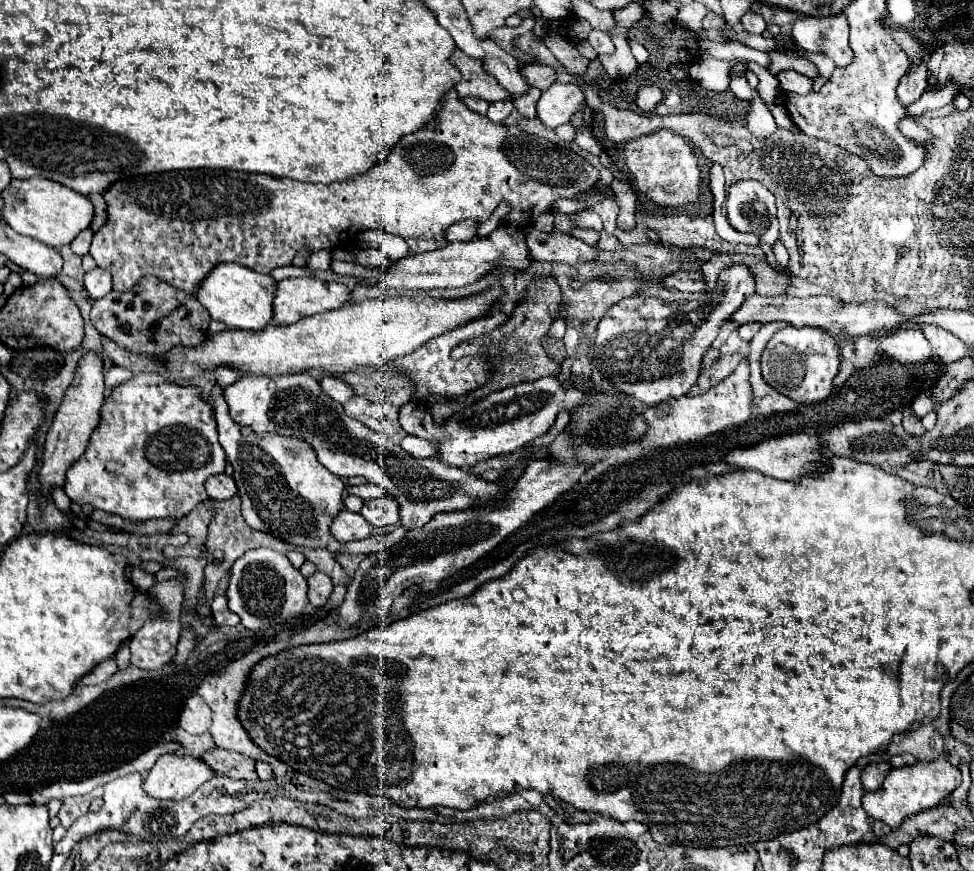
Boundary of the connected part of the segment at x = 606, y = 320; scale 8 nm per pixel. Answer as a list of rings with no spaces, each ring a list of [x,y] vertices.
[[[734,264],[720,272],[716,288],[706,292],[702,300],[664,302],[648,296],[622,298],[610,306],[598,322],[592,344],[592,364],[616,390],[646,406],[688,394],[700,374],[702,356],[720,326],[754,294],[754,288],[756,280],[752,268]]]

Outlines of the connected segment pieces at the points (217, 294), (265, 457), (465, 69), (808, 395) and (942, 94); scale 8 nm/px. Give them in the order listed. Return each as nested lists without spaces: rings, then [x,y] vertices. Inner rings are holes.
[[[224,262],[200,282],[196,292],[198,302],[208,310],[212,320],[224,322],[232,330],[262,330],[272,318],[272,298],[276,280],[268,274],[258,274],[234,262]]]
[[[215,384],[211,392],[214,405],[214,416],[218,422],[220,444],[228,456],[228,462],[234,468],[234,480],[238,486],[238,496],[242,498],[242,514],[248,526],[270,532],[286,542],[296,546],[320,548],[326,546],[332,552],[347,552],[350,554],[379,554],[398,544],[406,530],[396,528],[388,534],[370,536],[363,540],[350,541],[345,544],[338,542],[330,534],[332,518],[344,508],[342,494],[344,482],[328,472],[312,454],[304,440],[296,440],[294,436],[260,436],[256,432],[242,436],[240,426],[230,418],[222,389]]]
[[[456,48],[454,54],[450,56],[450,62],[462,74],[462,80],[454,86],[460,98],[464,98],[464,96],[476,96],[476,98],[482,98],[486,102],[508,100],[510,98],[508,92],[496,82],[496,78],[484,72],[480,60],[470,58],[470,56],[466,56],[464,52],[460,52]]]
[[[788,326],[776,332],[776,336],[768,342],[760,364],[764,380],[774,390],[786,394],[794,402],[810,404],[824,400],[832,392],[834,378],[840,370],[840,348],[838,342],[828,332],[820,332],[820,328]]]
[[[948,84],[946,88],[942,88],[942,90],[940,90],[940,88],[936,88],[936,90],[928,90],[928,92],[922,94],[920,100],[916,100],[914,104],[908,106],[908,118],[918,118],[918,116],[922,116],[922,114],[928,112],[928,110],[942,108],[942,106],[950,104],[952,98],[954,98],[956,94],[958,94],[958,92],[952,92],[950,84]]]

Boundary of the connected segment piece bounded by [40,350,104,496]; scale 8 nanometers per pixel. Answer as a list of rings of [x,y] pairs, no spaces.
[[[88,350],[82,354],[78,368],[74,372],[72,384],[66,388],[66,394],[54,414],[52,426],[46,434],[46,450],[44,450],[44,466],[40,470],[40,482],[44,484],[42,494],[50,496],[50,484],[64,484],[64,474],[70,468],[72,462],[76,462],[88,444],[88,438],[92,434],[92,428],[98,426],[98,412],[104,402],[104,362],[100,356],[96,356],[94,350]]]

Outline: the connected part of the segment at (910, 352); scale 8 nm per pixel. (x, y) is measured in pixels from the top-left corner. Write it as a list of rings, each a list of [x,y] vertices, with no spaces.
[[[916,328],[890,332],[888,336],[882,336],[878,342],[882,352],[886,352],[902,364],[922,364],[932,358],[930,344],[924,332]]]

